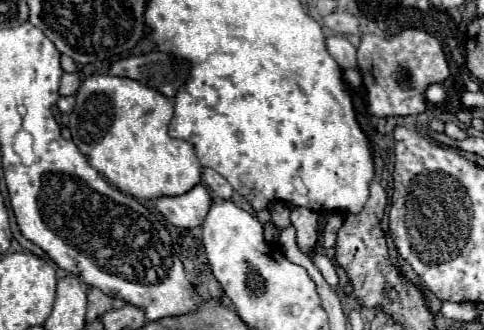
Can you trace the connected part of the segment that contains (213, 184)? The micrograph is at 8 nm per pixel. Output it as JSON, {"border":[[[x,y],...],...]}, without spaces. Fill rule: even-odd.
{"border":[[[203,168],[203,182],[221,200],[229,200],[231,194],[233,194],[231,184],[221,174],[217,174],[213,168]]]}

